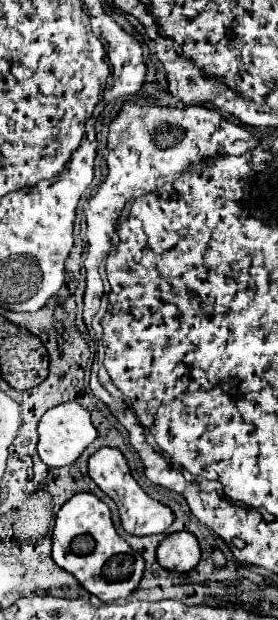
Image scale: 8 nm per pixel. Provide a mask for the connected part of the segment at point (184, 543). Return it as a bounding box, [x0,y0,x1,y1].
[157,531,199,573]

